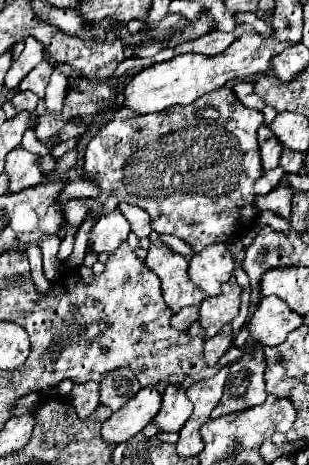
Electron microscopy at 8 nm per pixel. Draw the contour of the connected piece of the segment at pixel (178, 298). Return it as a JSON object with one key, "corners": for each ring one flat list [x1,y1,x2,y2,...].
{"corners":[[153,241,149,245,149,253,145,263,151,271,155,271,161,279,163,299,171,307,171,311,181,311,189,305,199,305,207,293,203,293,193,281,189,279,189,261,187,257,175,253,161,241]]}

